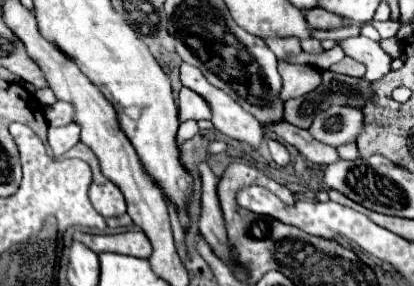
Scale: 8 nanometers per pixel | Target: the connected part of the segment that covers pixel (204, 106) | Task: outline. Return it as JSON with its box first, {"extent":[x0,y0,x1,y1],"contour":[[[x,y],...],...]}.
{"extent":[178,87,212,121],"contour":[[[182,87],[180,89],[180,99],[178,99],[178,117],[180,121],[186,119],[210,119],[212,111],[208,111],[208,103],[204,103],[204,99],[200,99],[200,95],[196,95],[196,91]]]}

